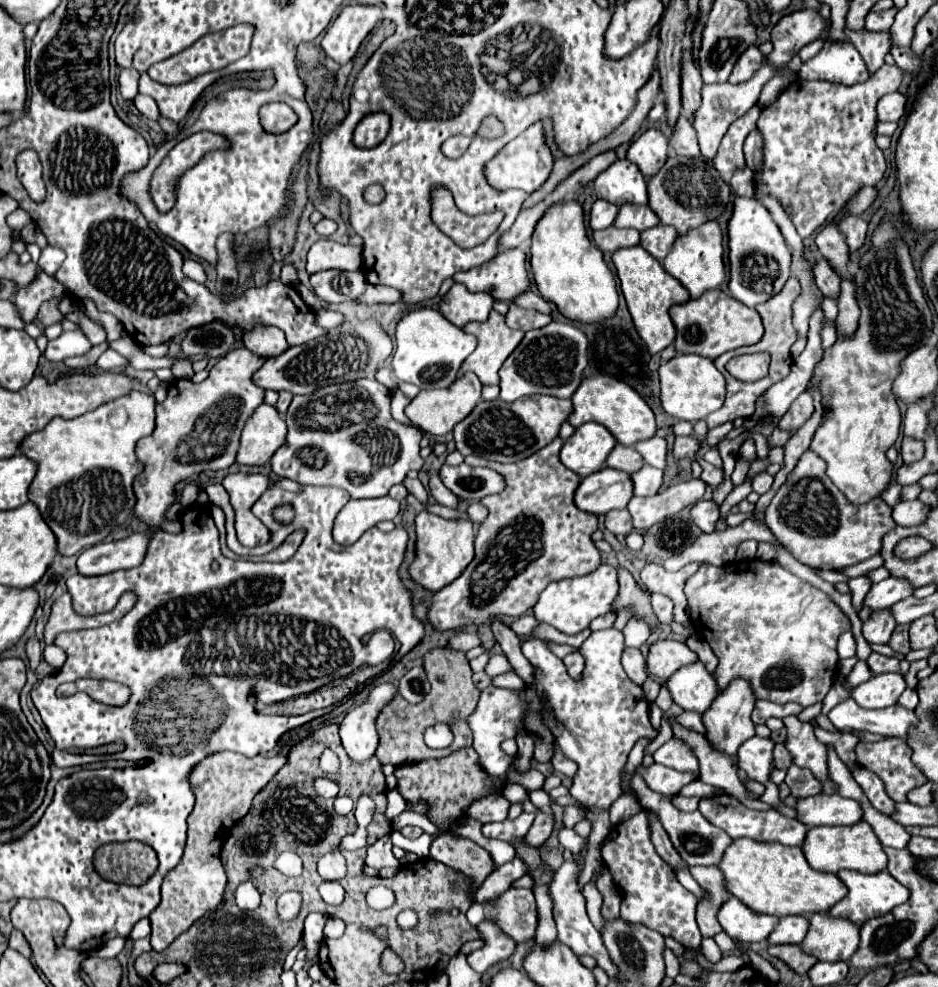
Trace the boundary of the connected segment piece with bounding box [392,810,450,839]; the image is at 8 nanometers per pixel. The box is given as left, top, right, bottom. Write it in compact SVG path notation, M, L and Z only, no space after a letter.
M405 810L399 816L397 816L392 823L392 827L394 830L400 831L401 828L413 825L419 826L424 830L424 832L428 833L432 836L433 839L440 836L447 836L450 834L449 831L442 832L440 831L433 823L429 821L428 818L421 816L420 814Z

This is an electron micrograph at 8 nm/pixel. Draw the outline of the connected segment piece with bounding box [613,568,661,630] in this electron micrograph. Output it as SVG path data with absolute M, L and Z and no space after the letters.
M623 568L623 580L619 580L619 596L615 598L613 608L615 608L615 612L625 610L625 608L633 608L633 616L647 622L651 626L651 630L655 630L661 624L651 608L651 592L643 590L635 582L631 572L625 568Z

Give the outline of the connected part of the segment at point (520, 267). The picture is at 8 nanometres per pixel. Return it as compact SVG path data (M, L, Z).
M521 248L505 250L487 264L475 266L467 272L457 272L455 282L465 284L471 292L487 292L495 300L513 300L529 288L525 268L525 252Z

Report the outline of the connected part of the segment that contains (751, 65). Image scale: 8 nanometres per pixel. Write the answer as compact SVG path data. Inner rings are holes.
M751 46L747 48L747 52L743 52L743 56L739 58L739 62L735 64L731 76L729 76L729 82L731 84L741 84L741 82L747 82L751 80L751 76L765 64L765 56L761 54L761 50L757 46Z

